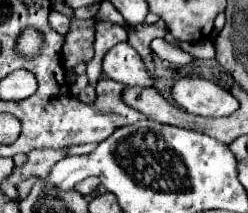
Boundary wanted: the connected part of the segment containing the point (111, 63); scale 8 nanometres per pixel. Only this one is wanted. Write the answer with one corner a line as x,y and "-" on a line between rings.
118,43
104,55
102,73
104,77
122,85
154,85
154,81
146,75
146,67
140,55
128,43

